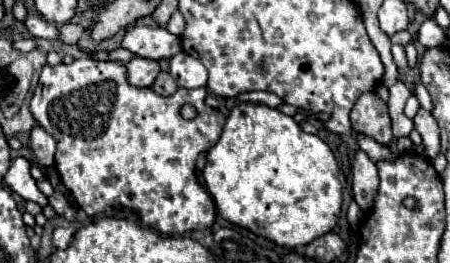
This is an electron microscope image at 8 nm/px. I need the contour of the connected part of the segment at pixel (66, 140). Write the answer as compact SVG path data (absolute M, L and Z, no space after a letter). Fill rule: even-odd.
M79 58L71 64L43 66L29 110L35 122L57 140L55 166L61 182L87 216L101 214L113 206L123 206L133 210L143 224L169 236L181 236L191 230L211 228L215 220L215 204L195 176L195 160L201 152L215 146L225 116L209 108L205 96L205 88L179 88L173 96L165 98L155 94L151 88L131 86L127 82L125 66L117 62ZM185 104L195 106L199 116L185 120L181 116L181 106Z

